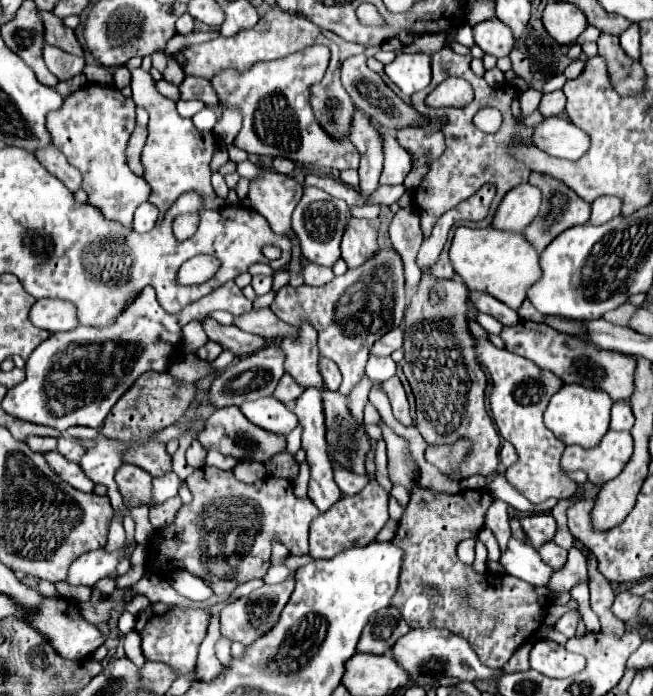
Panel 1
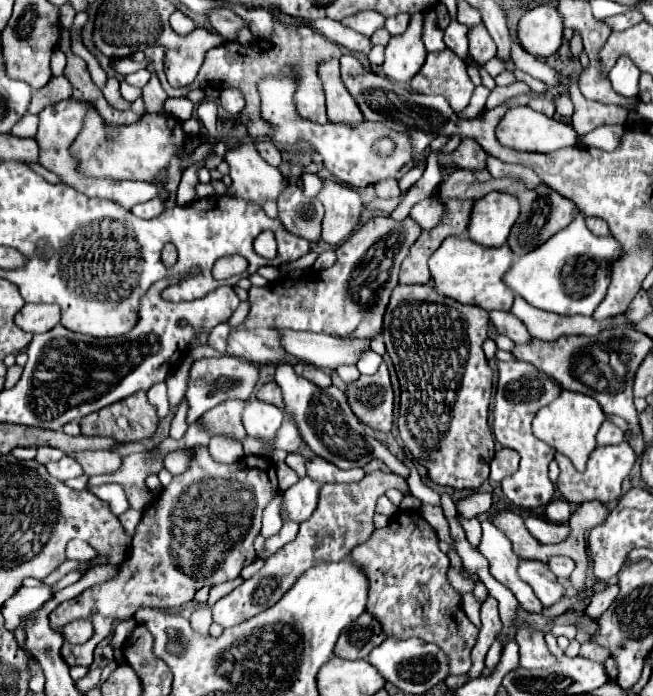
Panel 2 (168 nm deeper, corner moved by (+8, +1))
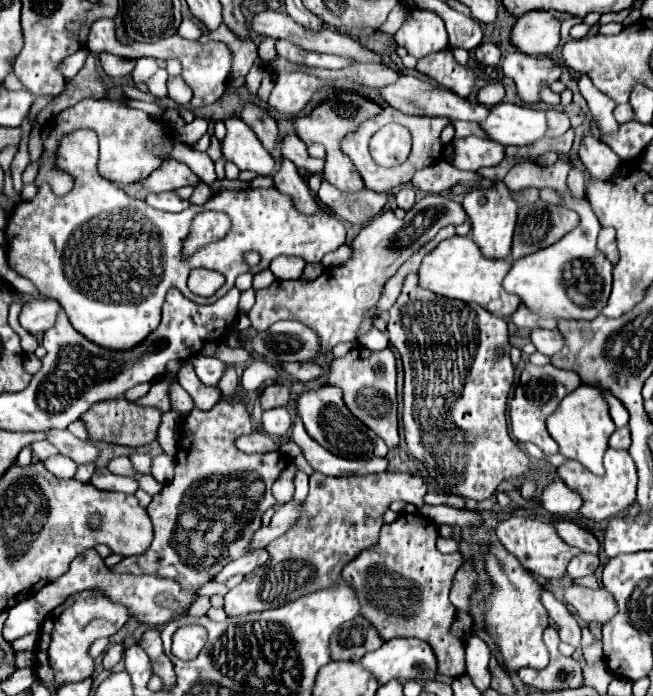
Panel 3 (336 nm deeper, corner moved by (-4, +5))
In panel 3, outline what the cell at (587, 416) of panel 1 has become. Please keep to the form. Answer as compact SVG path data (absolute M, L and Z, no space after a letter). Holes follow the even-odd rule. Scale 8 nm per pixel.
M580 385L576 391L566 395L566 399L546 419L546 427L548 427L548 433L552 435L552 439L560 445L560 453L564 457L580 461L594 475L604 473L602 457L604 457L604 453L608 449L608 437L612 435L616 425L614 425L614 421L612 421L612 417L608 413L608 403L602 397L600 389Z

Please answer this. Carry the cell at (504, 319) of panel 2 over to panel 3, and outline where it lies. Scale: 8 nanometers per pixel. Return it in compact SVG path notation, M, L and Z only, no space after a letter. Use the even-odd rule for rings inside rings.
M534 327L530 329L530 335L532 335L532 343L536 345L536 349L544 355L554 355L560 351L562 347L562 339L560 339L560 333L558 329L540 329L540 327Z

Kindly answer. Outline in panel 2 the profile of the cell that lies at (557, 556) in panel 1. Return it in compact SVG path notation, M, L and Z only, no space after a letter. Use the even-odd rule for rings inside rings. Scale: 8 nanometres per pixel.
M552 557L552 559L548 561L548 567L550 567L550 571L552 571L558 579L568 579L570 573L574 571L574 563L572 563L572 559L568 559L568 557Z

